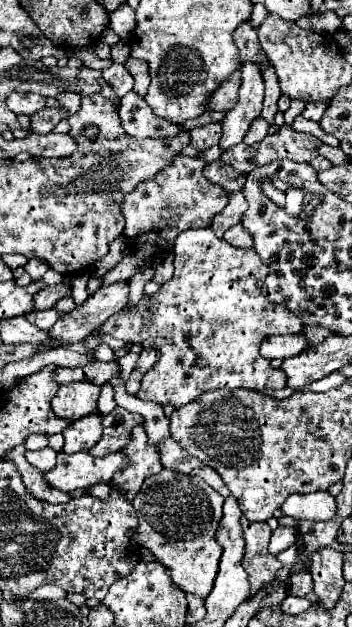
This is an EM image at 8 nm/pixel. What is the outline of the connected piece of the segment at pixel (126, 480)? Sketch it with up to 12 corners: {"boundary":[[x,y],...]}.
{"boundary":[[142,425],[132,429],[120,453],[128,467],[110,487],[132,501],[144,479],[162,469],[158,451]]}

